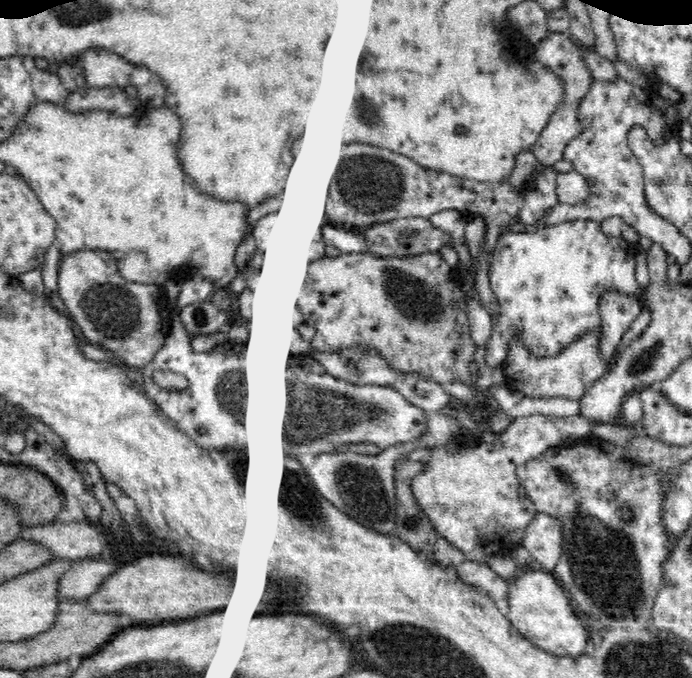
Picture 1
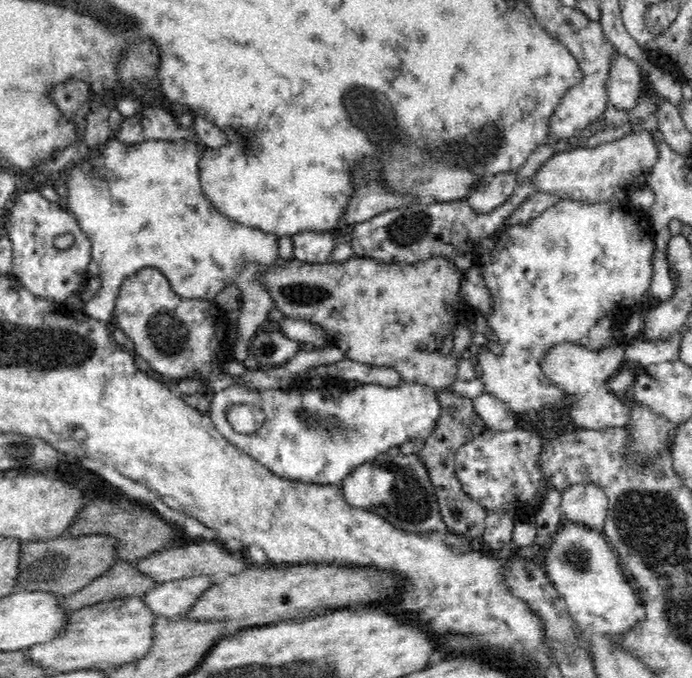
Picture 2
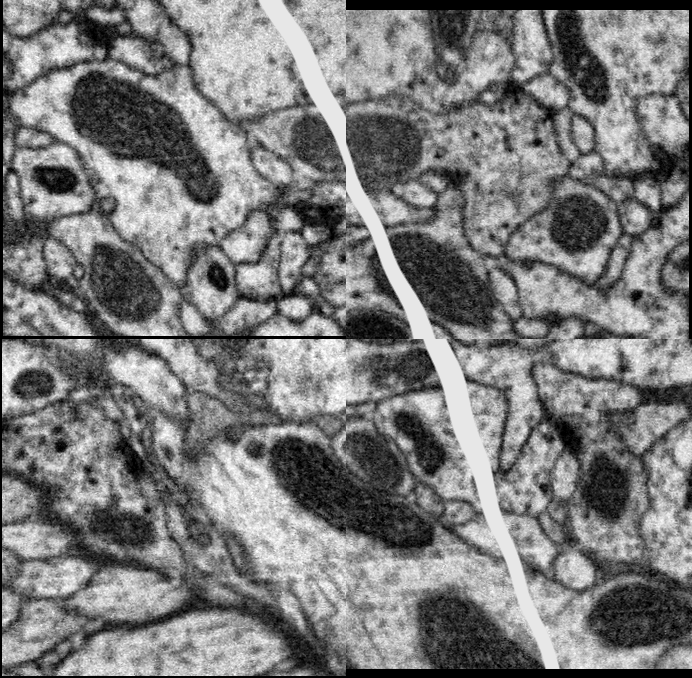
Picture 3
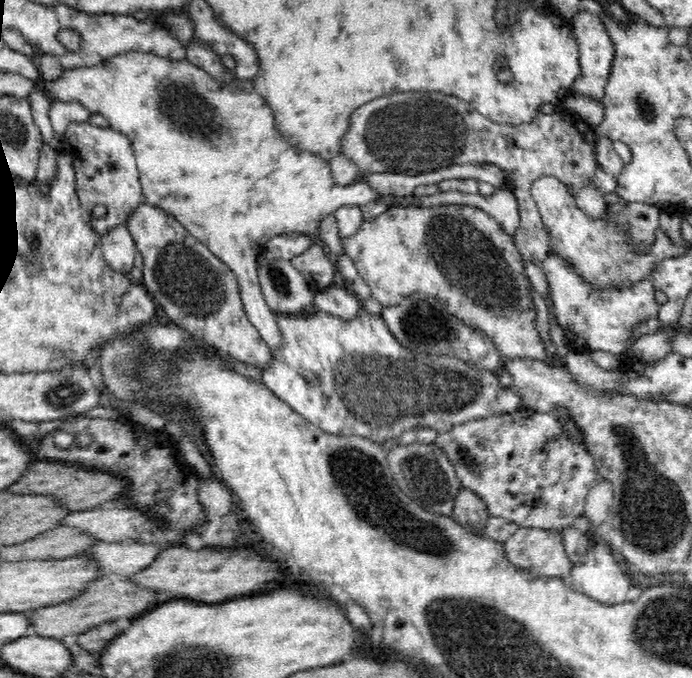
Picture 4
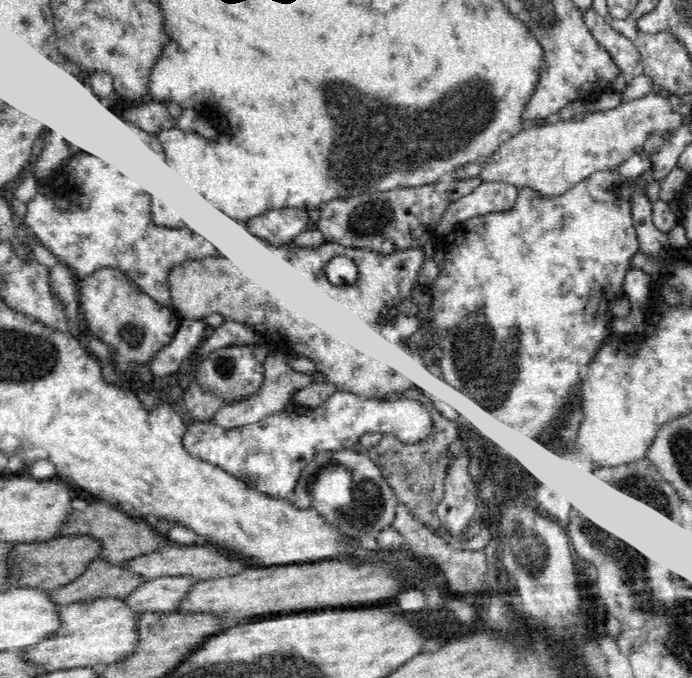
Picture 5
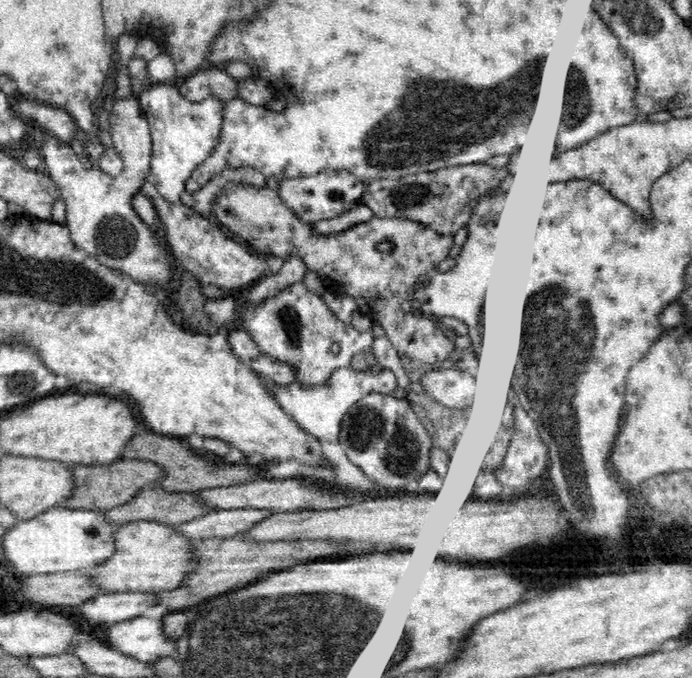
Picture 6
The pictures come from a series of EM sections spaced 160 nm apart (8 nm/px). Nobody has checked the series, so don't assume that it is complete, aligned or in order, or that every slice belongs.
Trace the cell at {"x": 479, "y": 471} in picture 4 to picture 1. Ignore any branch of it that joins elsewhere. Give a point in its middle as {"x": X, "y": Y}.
{"x": 470, "y": 493}

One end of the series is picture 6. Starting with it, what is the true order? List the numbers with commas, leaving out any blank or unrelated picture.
6, 5, 2, 1, 4, 3

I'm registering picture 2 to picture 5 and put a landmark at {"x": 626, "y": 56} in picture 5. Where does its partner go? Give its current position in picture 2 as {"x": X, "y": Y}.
{"x": 660, "y": 73}

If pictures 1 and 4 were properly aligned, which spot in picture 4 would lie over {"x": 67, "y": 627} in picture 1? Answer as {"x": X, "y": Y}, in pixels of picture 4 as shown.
{"x": 139, "y": 592}

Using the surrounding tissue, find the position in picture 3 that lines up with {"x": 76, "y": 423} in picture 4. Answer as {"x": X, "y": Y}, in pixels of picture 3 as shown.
{"x": 35, "y": 420}

